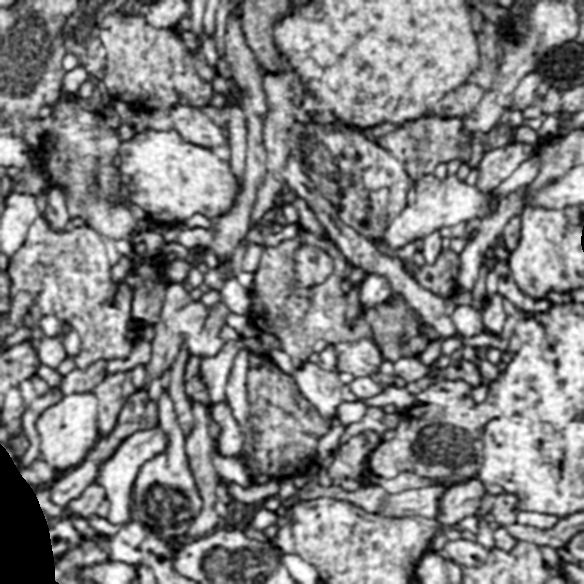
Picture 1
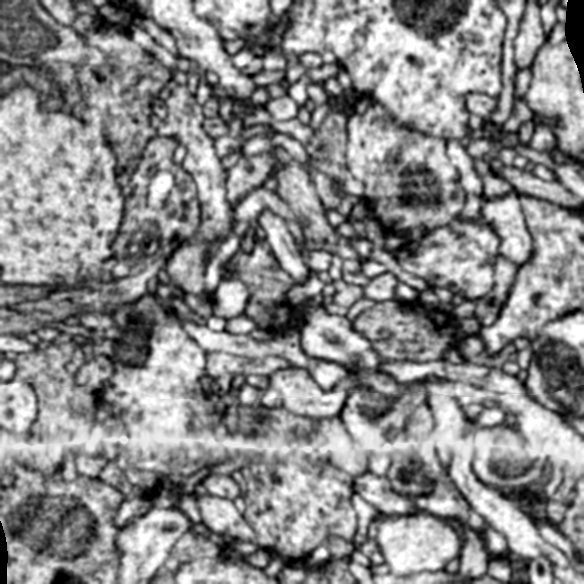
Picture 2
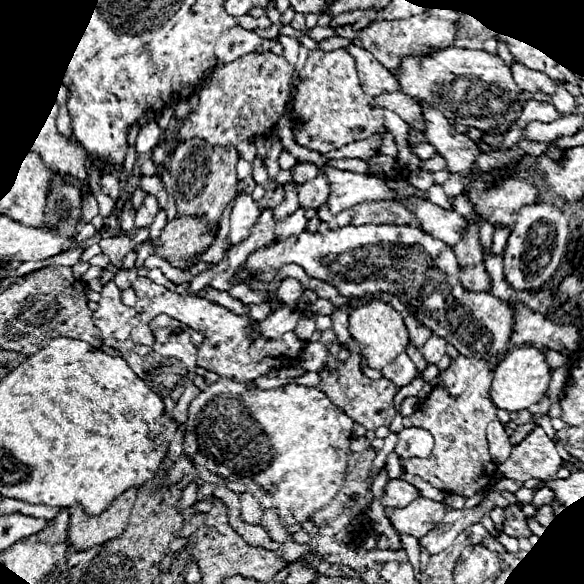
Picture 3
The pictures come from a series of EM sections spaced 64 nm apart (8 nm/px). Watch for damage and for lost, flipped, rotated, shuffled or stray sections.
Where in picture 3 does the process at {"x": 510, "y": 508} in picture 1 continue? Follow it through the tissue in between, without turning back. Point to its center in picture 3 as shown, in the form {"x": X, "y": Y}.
{"x": 239, "y": 4}

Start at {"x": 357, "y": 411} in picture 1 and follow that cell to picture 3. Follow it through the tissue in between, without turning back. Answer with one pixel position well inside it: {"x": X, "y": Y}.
{"x": 347, "y": 187}

